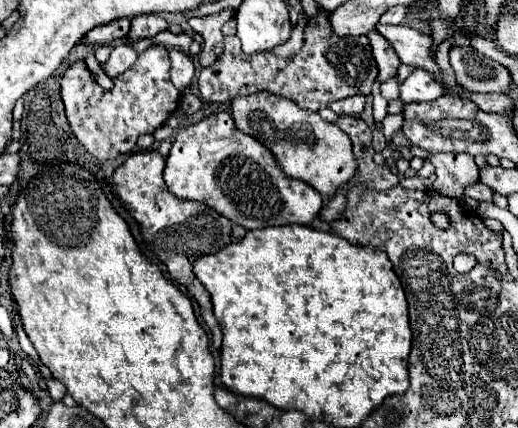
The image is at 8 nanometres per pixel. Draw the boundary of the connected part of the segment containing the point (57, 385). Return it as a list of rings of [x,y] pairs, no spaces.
[[[50,378],[46,384],[48,384],[48,392],[50,392],[52,400],[54,400],[54,402],[62,402],[62,398],[64,398],[64,394],[66,394],[64,384],[62,384],[60,380],[54,380],[54,378]]]

